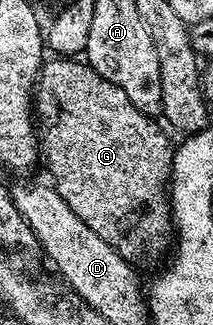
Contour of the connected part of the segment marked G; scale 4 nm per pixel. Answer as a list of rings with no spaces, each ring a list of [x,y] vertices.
[[[54,58],[51,62],[50,59],[43,61],[38,81],[34,83],[32,105],[40,143],[40,154],[44,162],[50,165],[51,179],[49,178],[49,181],[52,183],[54,191],[68,204],[68,208],[72,208],[72,212],[76,212],[76,216],[80,216],[80,220],[84,220],[84,224],[88,224],[88,228],[92,228],[92,232],[96,232],[96,236],[100,236],[100,240],[108,240],[108,244],[112,244],[112,248],[116,248],[116,252],[120,252],[120,256],[124,256],[131,264],[138,264],[141,258],[158,258],[166,249],[169,251],[172,239],[176,234],[168,193],[170,169],[174,166],[175,147],[172,142],[170,146],[170,138],[157,126],[158,122],[153,117],[140,112],[140,109],[132,104],[132,101],[116,84],[109,83],[103,76],[98,75],[85,61],[73,62],[70,58]]]

